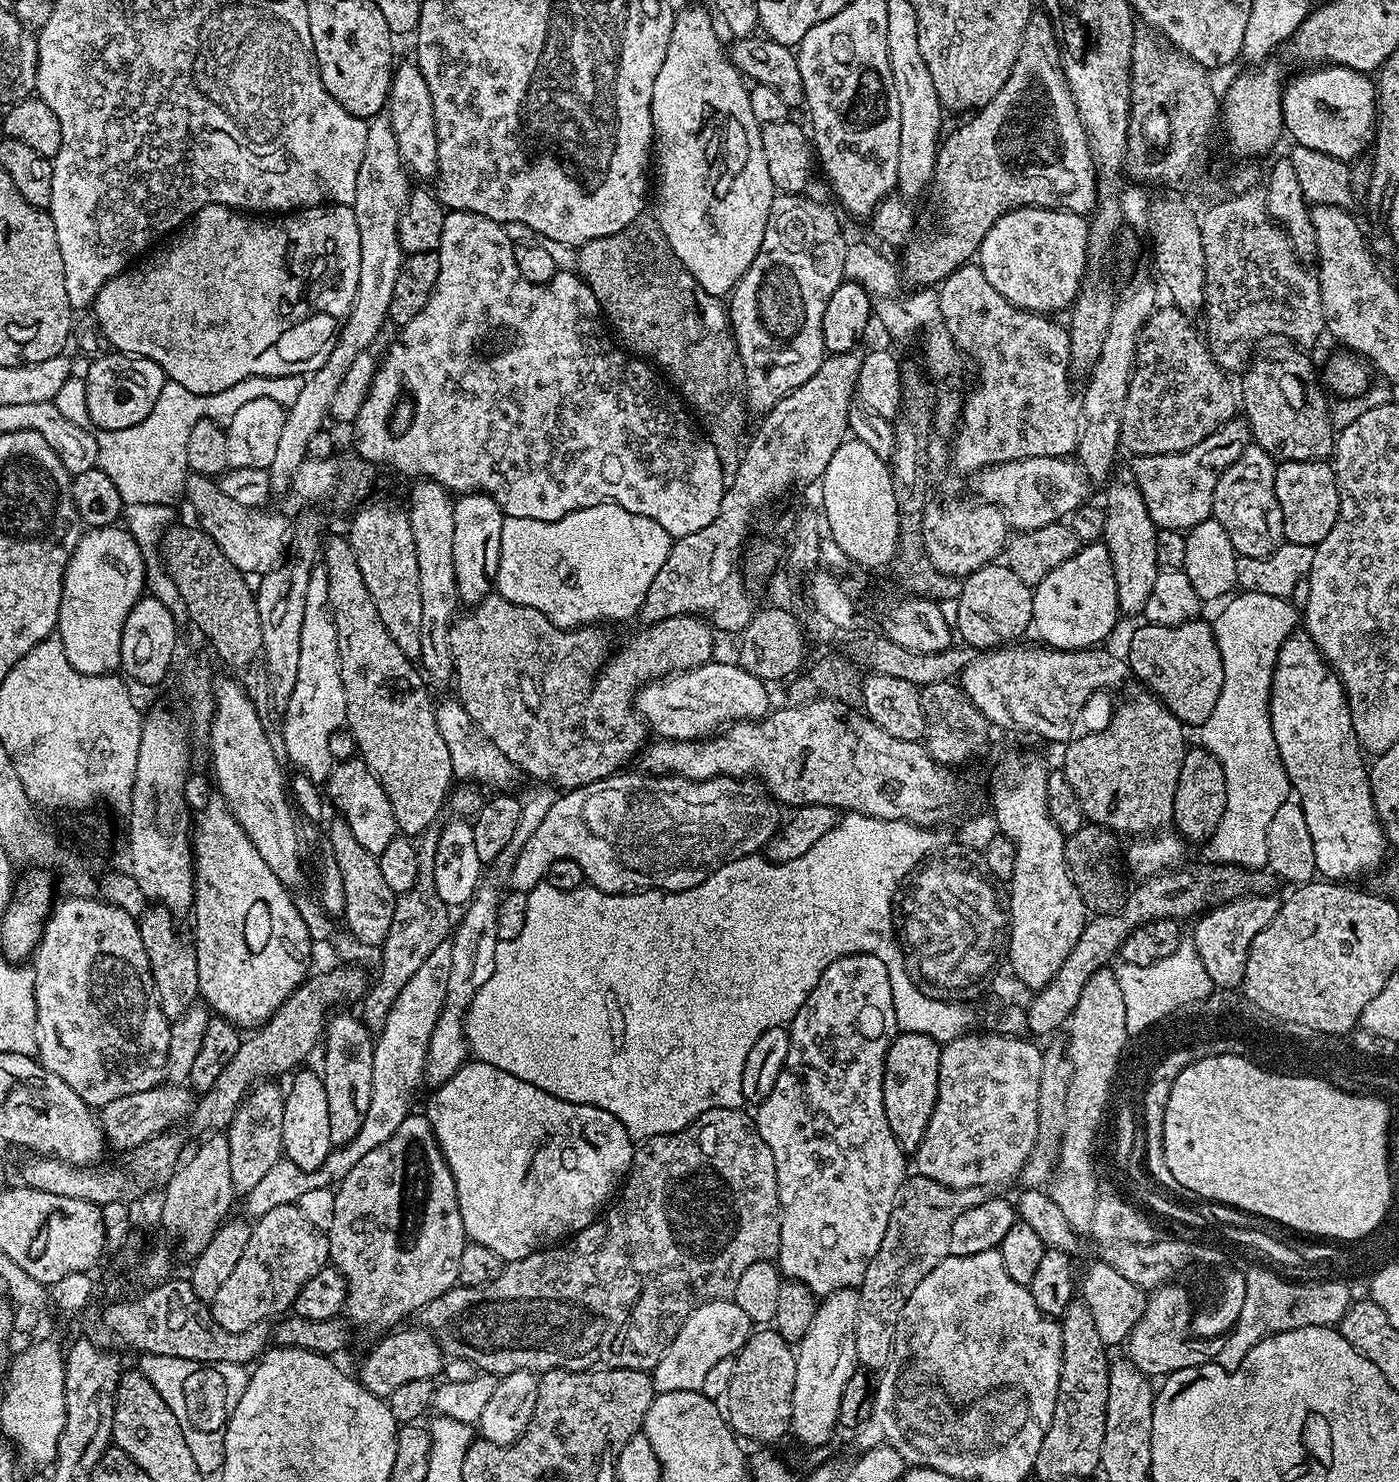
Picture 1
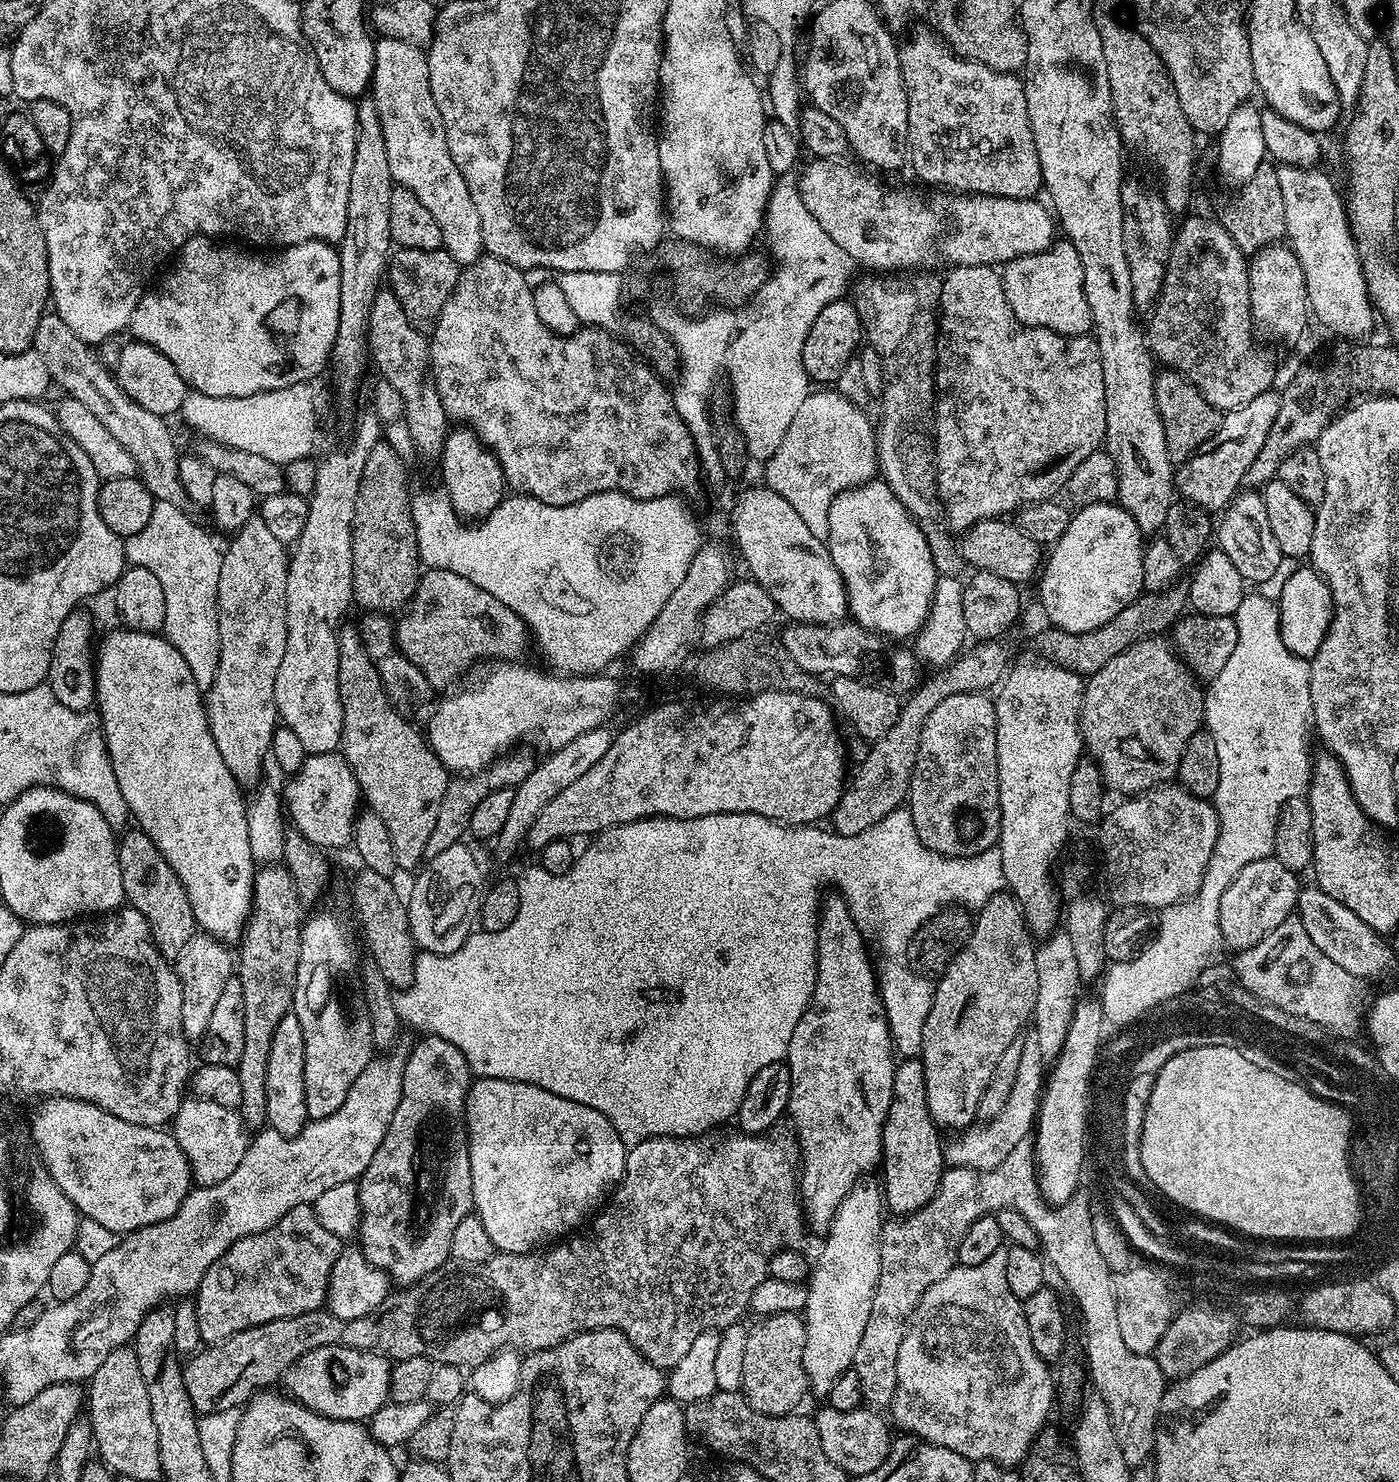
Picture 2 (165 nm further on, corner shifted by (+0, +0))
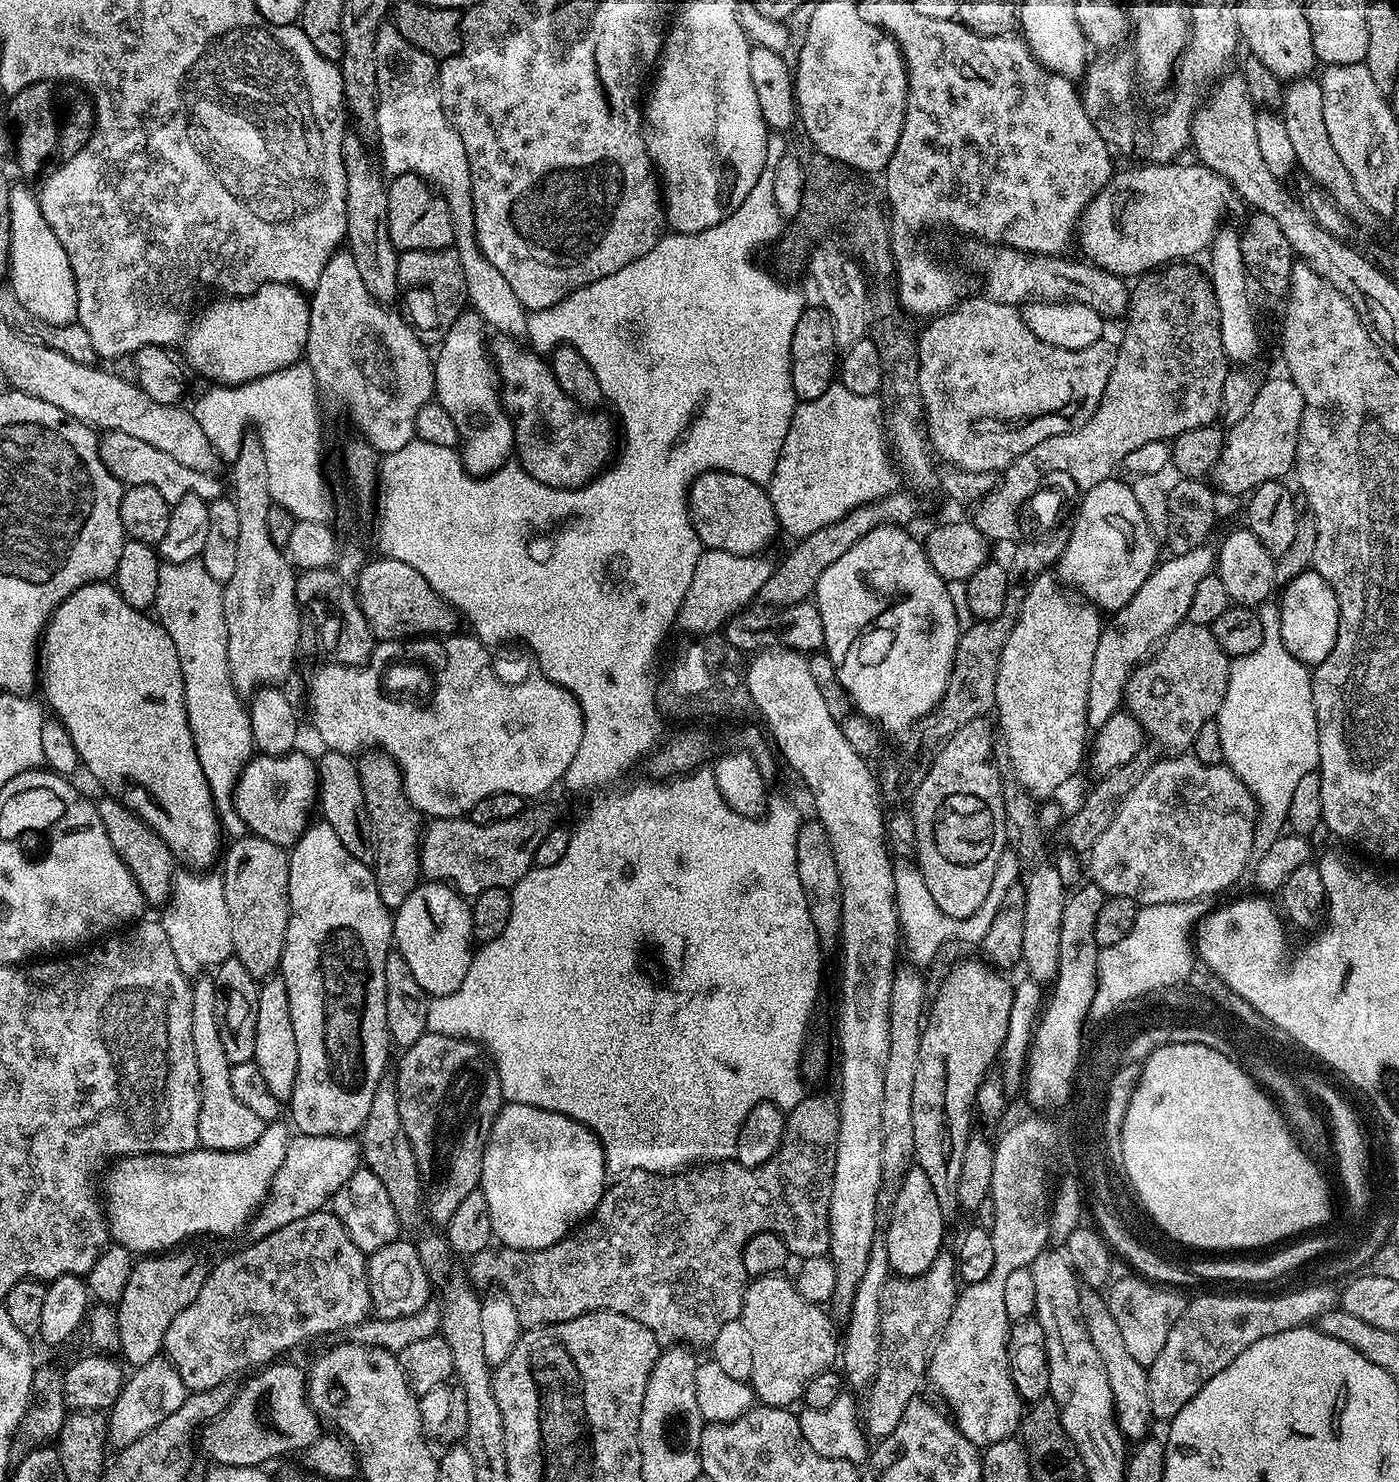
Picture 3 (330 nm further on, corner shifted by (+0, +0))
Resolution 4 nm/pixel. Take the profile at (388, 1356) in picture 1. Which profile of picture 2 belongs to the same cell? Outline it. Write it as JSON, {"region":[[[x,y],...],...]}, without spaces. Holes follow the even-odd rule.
{"region":[[[318,1346],[295,1360],[284,1371],[287,1395],[310,1410],[335,1420],[371,1421],[379,1408],[389,1403],[388,1387],[393,1361],[377,1352],[350,1346]]]}

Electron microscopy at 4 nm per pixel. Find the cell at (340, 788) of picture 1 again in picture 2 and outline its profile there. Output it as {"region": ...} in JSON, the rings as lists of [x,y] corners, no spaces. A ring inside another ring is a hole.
{"region":[[[339,751],[310,754],[302,762],[300,769],[291,773],[287,780],[282,808],[291,827],[321,850],[347,849],[352,842],[356,817],[362,808],[362,797],[358,782],[354,778],[354,770],[343,754]]]}

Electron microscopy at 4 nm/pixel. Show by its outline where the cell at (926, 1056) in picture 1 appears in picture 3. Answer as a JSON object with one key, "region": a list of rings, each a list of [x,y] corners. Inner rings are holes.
{"region":[[[919,1166],[909,1167],[908,1173],[902,1178],[896,1197],[892,1199],[892,1207],[887,1216],[888,1230],[885,1234],[883,1231],[882,1243],[886,1246],[889,1269],[896,1276],[917,1276],[926,1270],[930,1270],[934,1258],[938,1258],[938,1254],[945,1251],[946,1248],[946,1244],[944,1244],[946,1217],[942,1206],[938,1206],[938,1197],[934,1195],[934,1186],[930,1186],[930,1178],[926,1178],[926,1174]]]}

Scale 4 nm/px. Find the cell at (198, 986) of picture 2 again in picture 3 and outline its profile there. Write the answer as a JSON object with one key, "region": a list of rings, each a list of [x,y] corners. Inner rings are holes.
{"region":[[[212,870],[177,871],[172,877],[172,892],[168,895],[167,904],[163,905],[164,917],[159,917],[160,923],[170,938],[170,950],[174,950],[174,958],[178,958],[178,966],[189,978],[199,977],[207,970],[215,970],[223,960],[233,955],[232,935],[230,934],[230,906],[226,906],[223,875]]]}

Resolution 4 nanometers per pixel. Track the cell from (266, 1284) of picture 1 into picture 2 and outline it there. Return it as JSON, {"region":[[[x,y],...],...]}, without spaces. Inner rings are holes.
{"region":[[[311,1204],[294,1206],[274,1226],[258,1234],[250,1234],[228,1247],[226,1254],[206,1270],[199,1288],[194,1293],[198,1334],[205,1345],[219,1344],[247,1328],[266,1322],[290,1318],[307,1312],[319,1312],[328,1299],[330,1270],[342,1247],[341,1237],[330,1234],[314,1214]]]}

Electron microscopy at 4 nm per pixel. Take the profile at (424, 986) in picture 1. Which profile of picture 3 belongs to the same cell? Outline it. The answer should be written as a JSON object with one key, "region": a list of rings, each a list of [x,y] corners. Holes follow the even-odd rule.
{"region":[[[295,1135],[288,1143],[286,1158],[274,1174],[268,1196],[252,1217],[246,1232],[252,1240],[266,1238],[274,1230],[321,1211],[361,1165],[359,1141],[347,1136]]]}

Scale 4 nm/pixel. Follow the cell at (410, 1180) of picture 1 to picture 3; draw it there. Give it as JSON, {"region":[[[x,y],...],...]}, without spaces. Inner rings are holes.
{"region":[[[427,1031],[422,1038],[418,1038],[418,1042],[403,1049],[402,1055],[400,1065],[394,1070],[398,1113],[402,1114],[406,1138],[410,1138],[414,1158],[418,1162],[420,1181],[426,1193],[428,1219],[437,1226],[446,1226],[454,1210],[458,1210],[458,1202],[480,1187],[482,1158],[488,1145],[488,1135],[494,1126],[494,1118],[505,1103],[502,1086],[495,1064],[475,1040]]]}

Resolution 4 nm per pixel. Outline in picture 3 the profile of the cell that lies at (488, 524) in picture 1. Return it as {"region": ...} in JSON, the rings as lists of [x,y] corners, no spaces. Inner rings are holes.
{"region":[[[465,310],[441,339],[434,356],[436,369],[435,403],[441,404],[454,420],[460,435],[458,451],[465,472],[489,476],[513,459],[516,435],[512,417],[504,408],[500,374],[496,370],[489,341],[484,341],[486,325],[476,312]]]}

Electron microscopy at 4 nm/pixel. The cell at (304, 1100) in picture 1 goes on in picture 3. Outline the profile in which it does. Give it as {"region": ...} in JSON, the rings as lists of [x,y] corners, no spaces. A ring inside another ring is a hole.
{"region":[[[273,974],[260,984],[258,994],[258,1023],[254,1037],[254,1060],[258,1070],[262,1070],[262,1078],[266,1078],[266,1086],[270,1086],[270,1094],[281,1102],[292,1099],[294,1078],[298,1078],[298,1041],[294,1039],[294,1022],[290,1022],[290,998],[286,994],[286,982],[278,974]]]}

